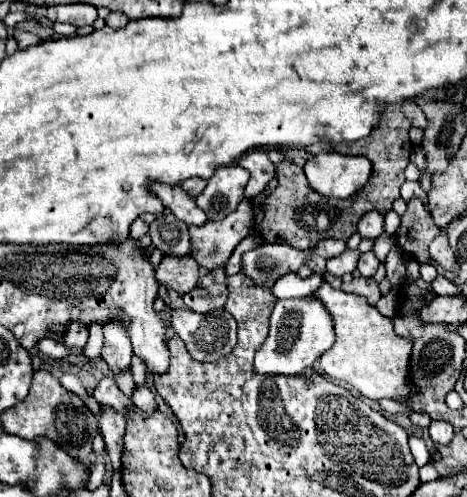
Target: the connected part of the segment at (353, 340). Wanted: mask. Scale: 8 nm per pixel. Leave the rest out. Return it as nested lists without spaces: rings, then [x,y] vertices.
[[[323,282],[311,296],[315,296],[327,308],[335,324],[335,346],[321,356],[321,368],[327,376],[353,386],[369,400],[397,400],[411,392],[407,384],[407,368],[413,344],[411,340],[395,334],[389,318],[381,316],[375,306],[365,302],[365,298],[343,290],[333,290],[327,282]]]

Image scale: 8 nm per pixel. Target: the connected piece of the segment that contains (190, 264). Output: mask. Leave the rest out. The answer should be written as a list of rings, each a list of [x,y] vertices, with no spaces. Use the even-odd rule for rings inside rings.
[[[163,256],[163,260],[157,266],[155,274],[157,274],[157,280],[163,286],[185,294],[185,292],[193,290],[193,286],[199,280],[199,266],[191,256],[189,258]]]

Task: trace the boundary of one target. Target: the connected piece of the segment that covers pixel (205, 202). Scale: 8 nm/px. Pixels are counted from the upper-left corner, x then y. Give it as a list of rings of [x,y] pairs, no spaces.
[[[237,164],[221,166],[209,178],[205,190],[197,196],[197,206],[207,214],[209,220],[223,220],[243,200],[249,172]]]

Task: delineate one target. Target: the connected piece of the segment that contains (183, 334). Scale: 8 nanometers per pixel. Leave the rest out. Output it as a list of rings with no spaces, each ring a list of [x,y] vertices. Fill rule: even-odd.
[[[179,308],[179,310],[171,310],[171,312],[173,312],[171,328],[185,342],[189,354],[199,362],[217,362],[219,358],[231,354],[233,346],[237,344],[237,322],[223,308],[213,310],[213,312],[205,312],[205,314],[199,314],[199,312],[193,312],[187,308]]]

